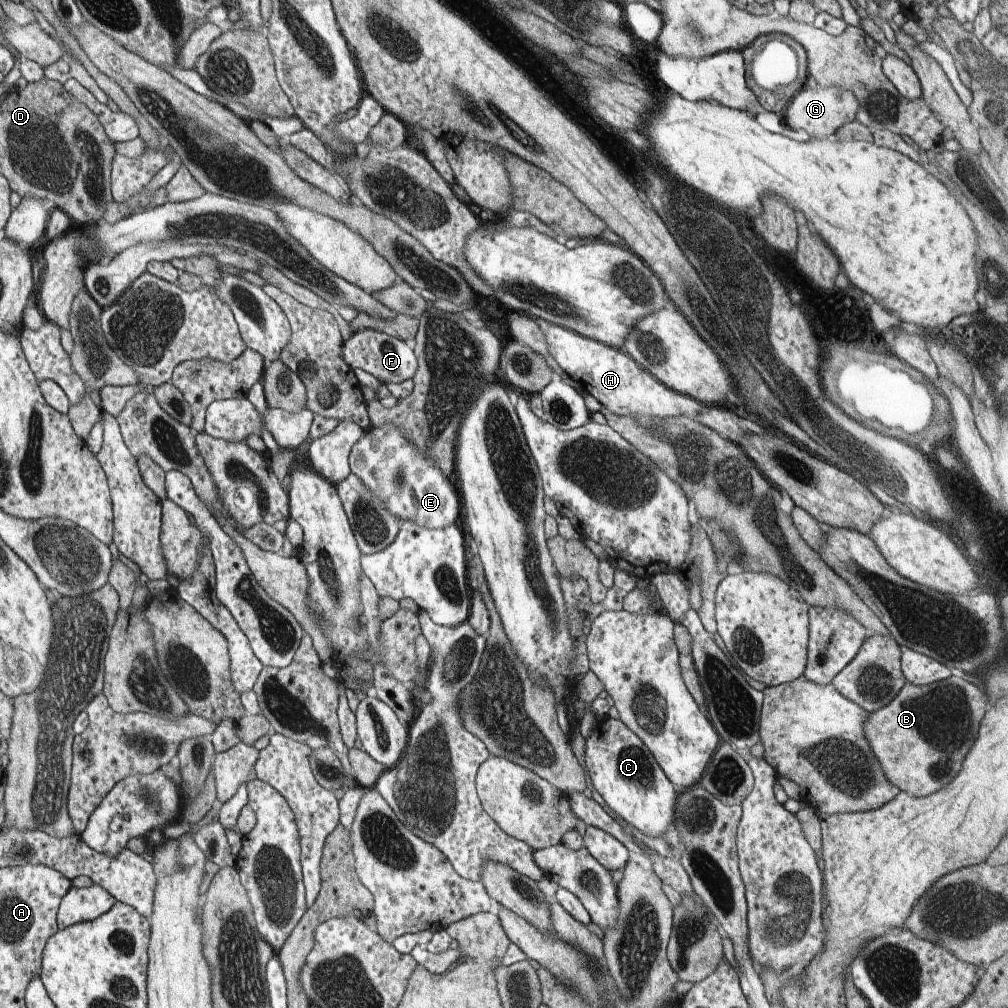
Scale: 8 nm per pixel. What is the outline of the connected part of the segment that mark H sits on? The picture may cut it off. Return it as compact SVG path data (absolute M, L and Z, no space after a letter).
M537 319L536 322L543 330L549 351L556 362L604 408L616 414L660 418L685 416L696 419L707 407L695 398L666 387L623 350L616 350L544 319Z

